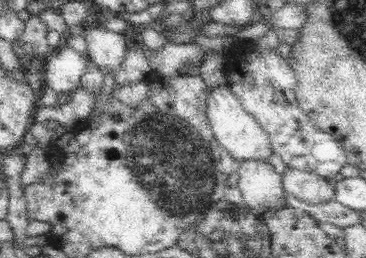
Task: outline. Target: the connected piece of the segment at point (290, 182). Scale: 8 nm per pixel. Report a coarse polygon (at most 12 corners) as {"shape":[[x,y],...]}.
{"shape":[[287,167],[285,193],[307,203],[334,198],[332,180]]}

